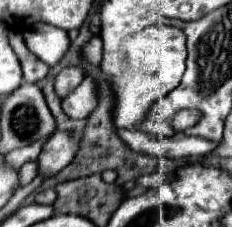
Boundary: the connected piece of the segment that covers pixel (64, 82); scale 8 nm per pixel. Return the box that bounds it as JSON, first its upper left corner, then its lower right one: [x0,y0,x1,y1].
[56,65,84,97]

